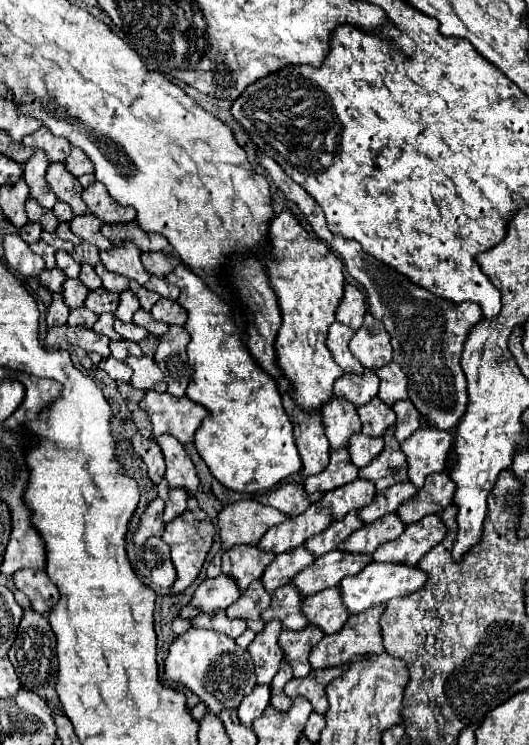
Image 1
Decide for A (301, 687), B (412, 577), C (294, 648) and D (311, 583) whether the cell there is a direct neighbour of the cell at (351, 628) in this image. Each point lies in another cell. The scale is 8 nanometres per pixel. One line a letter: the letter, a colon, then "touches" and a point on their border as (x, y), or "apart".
A: touches (330, 667)
B: touches (367, 609)
C: touches (311, 651)
D: apart

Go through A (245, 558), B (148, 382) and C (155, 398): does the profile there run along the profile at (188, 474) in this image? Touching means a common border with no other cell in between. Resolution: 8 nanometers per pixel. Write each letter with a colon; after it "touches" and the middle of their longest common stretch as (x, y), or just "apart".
A: apart
B: apart
C: touches (171, 435)

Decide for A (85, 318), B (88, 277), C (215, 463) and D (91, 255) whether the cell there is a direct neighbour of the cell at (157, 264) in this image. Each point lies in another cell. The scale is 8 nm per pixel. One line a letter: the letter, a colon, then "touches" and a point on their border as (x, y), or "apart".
A: apart
B: apart
C: touches (172, 269)
D: apart

